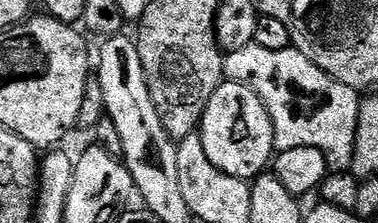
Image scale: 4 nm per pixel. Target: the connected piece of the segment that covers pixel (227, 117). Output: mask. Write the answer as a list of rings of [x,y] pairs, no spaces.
[[[227,79],[220,82],[218,91],[214,91],[214,95],[206,107],[198,132],[202,139],[202,147],[206,147],[206,159],[210,159],[210,163],[214,163],[214,167],[218,167],[218,171],[231,177],[251,182],[265,172],[273,160],[275,150],[274,123],[270,113],[263,105],[259,95],[240,82]]]

